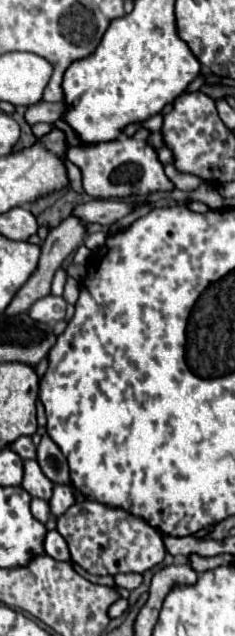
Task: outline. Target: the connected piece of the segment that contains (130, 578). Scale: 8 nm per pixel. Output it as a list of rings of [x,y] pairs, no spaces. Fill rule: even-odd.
[[[127,573],[127,575],[115,575],[115,585],[117,587],[123,587],[123,589],[137,589],[139,585],[143,583],[143,575],[137,575],[137,573]]]

